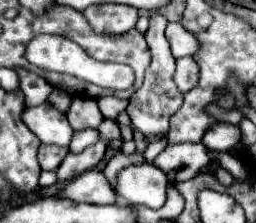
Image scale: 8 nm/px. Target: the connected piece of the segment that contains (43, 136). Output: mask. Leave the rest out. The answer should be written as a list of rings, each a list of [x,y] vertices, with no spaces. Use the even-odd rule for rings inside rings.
[[[43,102],[41,106],[27,108],[21,114],[25,126],[43,142],[43,144],[57,144],[69,146],[73,128],[69,126],[65,114],[61,114],[53,104]]]

